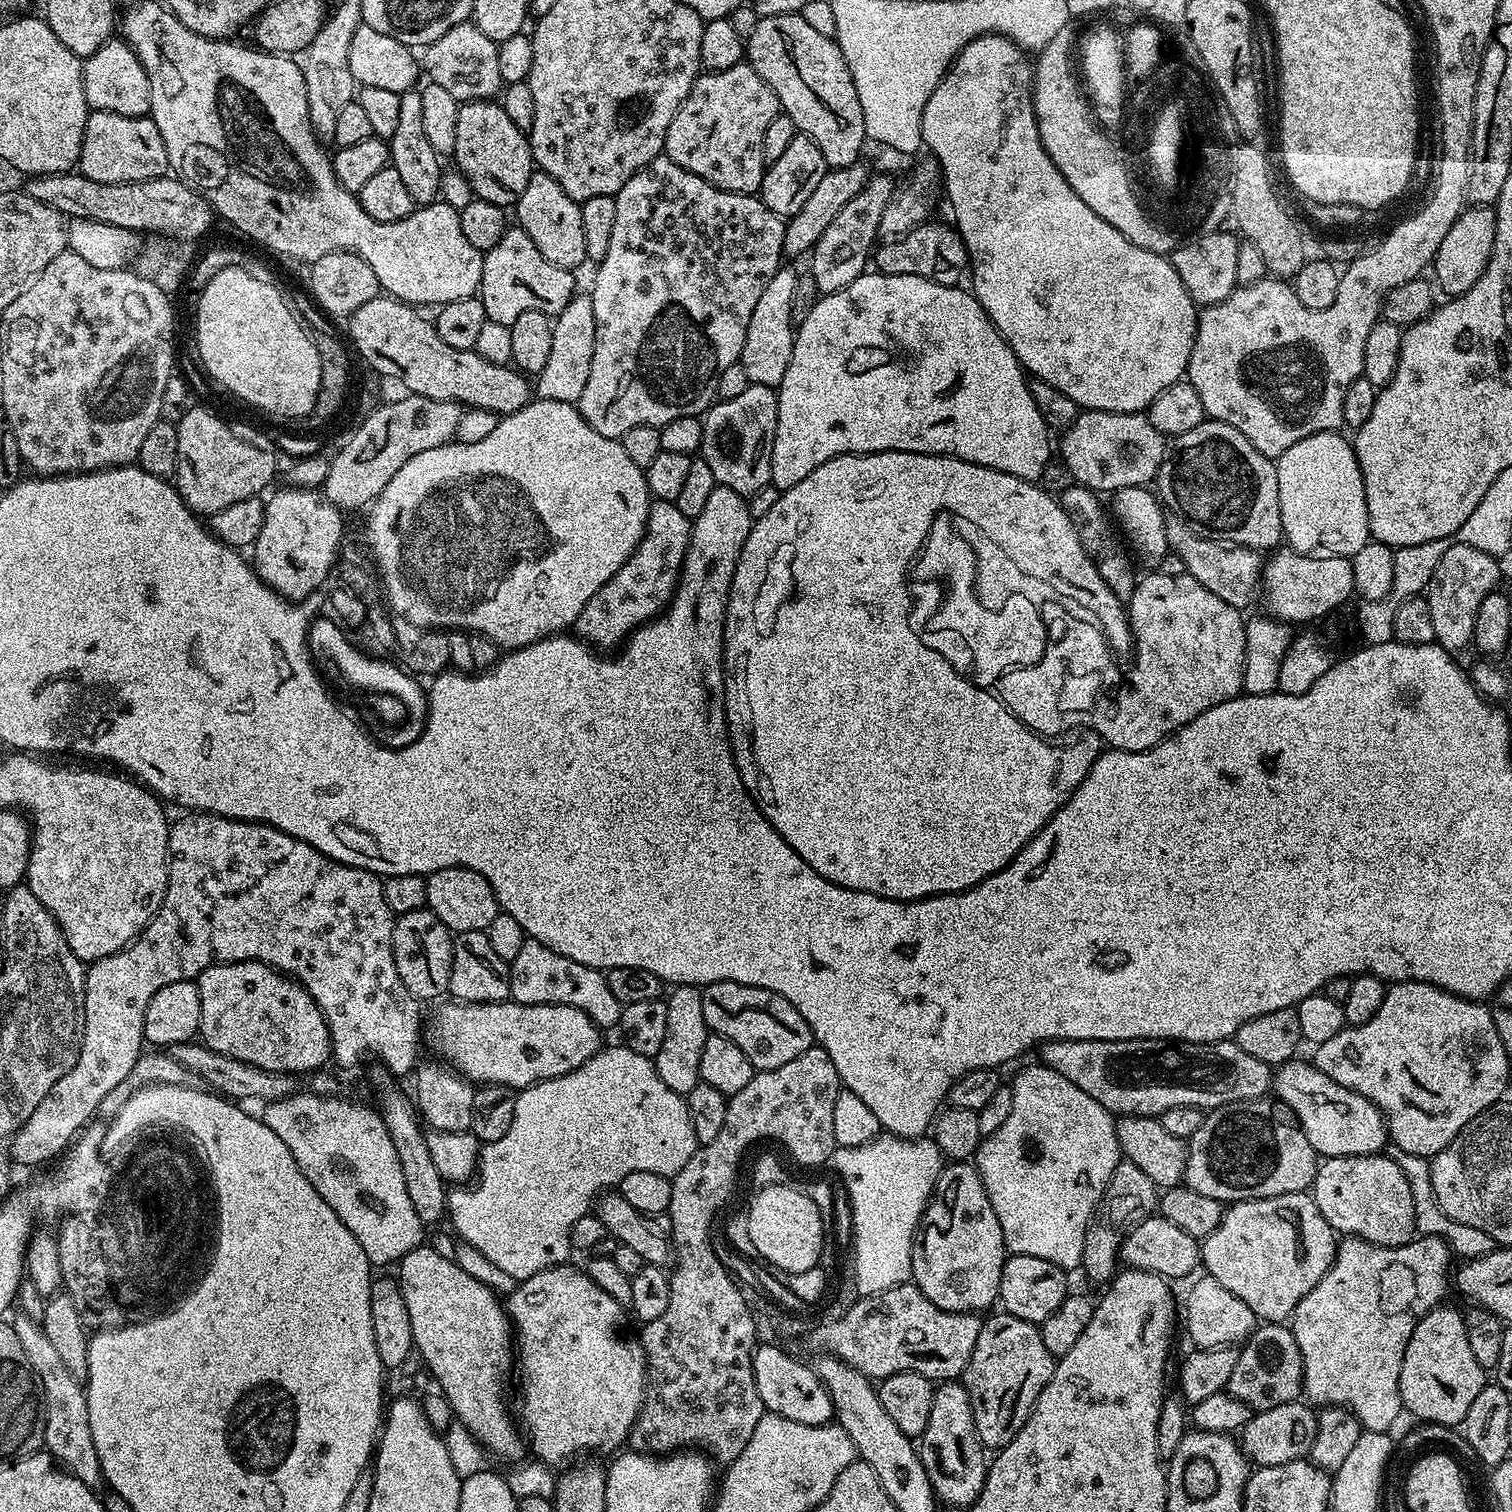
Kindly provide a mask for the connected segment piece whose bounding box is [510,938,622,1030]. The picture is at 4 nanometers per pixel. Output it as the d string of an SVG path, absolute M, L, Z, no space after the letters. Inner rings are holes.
M525 939L522 950L518 950L518 958L510 962L510 990L512 991L511 999L517 1004L561 1004L570 1006L586 1013L596 1027L601 1030L607 1028L615 1029L620 1023L620 1009L622 1005L608 985L608 977L599 968L582 966L582 962L574 962L574 958L566 958L546 946L542 946L536 939Z

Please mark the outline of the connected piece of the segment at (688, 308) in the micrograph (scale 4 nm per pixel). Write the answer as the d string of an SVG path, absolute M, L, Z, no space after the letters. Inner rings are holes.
M658 155L644 168L639 168L633 176L620 187L619 192L614 197L616 201L616 213L614 214L614 234L610 234L610 246L604 259L599 261L596 272L596 281L592 284L590 295L592 298L592 309L594 310L594 326L596 327L596 341L594 342L594 358L590 362L590 378L586 378L586 386L582 389L582 398L578 402L580 414L584 421L587 422L594 430L598 430L598 434L602 434L606 438L615 440L626 434L626 430L634 430L634 426L642 426L643 424L654 424L663 426L668 424L674 418L682 418L683 416L700 416L713 403L714 397L717 395L717 377L721 376L724 370L732 363L739 361L742 354L742 346L746 342L746 330L750 326L750 314L754 314L754 306L758 306L758 298L762 298L762 290L771 280L772 275L776 273L776 269L781 267L782 253L784 251L784 226L785 221L781 217L776 216L769 208L761 202L759 195L745 194L743 192L727 192L721 188L716 188L710 182L706 182L698 174L694 174L690 170L686 170L682 166L675 164L669 156Z

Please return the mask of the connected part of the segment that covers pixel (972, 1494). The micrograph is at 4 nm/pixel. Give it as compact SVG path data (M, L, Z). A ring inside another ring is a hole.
M944 1382L935 1389L930 1422L923 1436L919 1437L918 1451L922 1466L926 1466L926 1474L936 1492L937 1501L945 1505L957 1504L967 1509L980 1497L984 1478L988 1474L988 1464L984 1460L986 1449L976 1433L970 1398L963 1383Z

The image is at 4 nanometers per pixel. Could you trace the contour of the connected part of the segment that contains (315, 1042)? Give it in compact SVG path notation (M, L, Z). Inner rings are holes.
M229 960L213 962L200 972L194 982L198 986L198 998L202 1002L198 1036L204 1047L267 1072L312 1074L323 1069L324 1063L330 1060L332 1039L328 1033L328 1023L314 998L293 977L277 972L260 960Z

